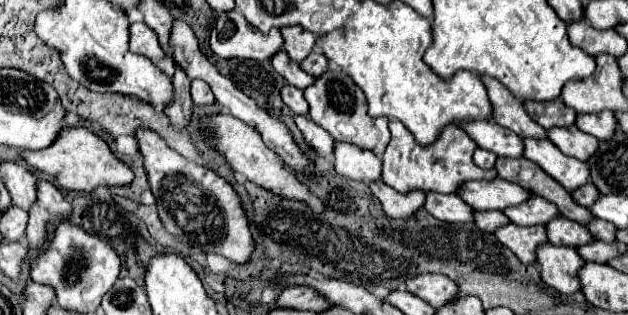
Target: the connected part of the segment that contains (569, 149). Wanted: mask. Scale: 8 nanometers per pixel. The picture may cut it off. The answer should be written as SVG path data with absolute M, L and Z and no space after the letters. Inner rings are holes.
M554 127L548 131L548 139L568 157L578 161L588 161L598 147L598 139L582 133L578 127Z

